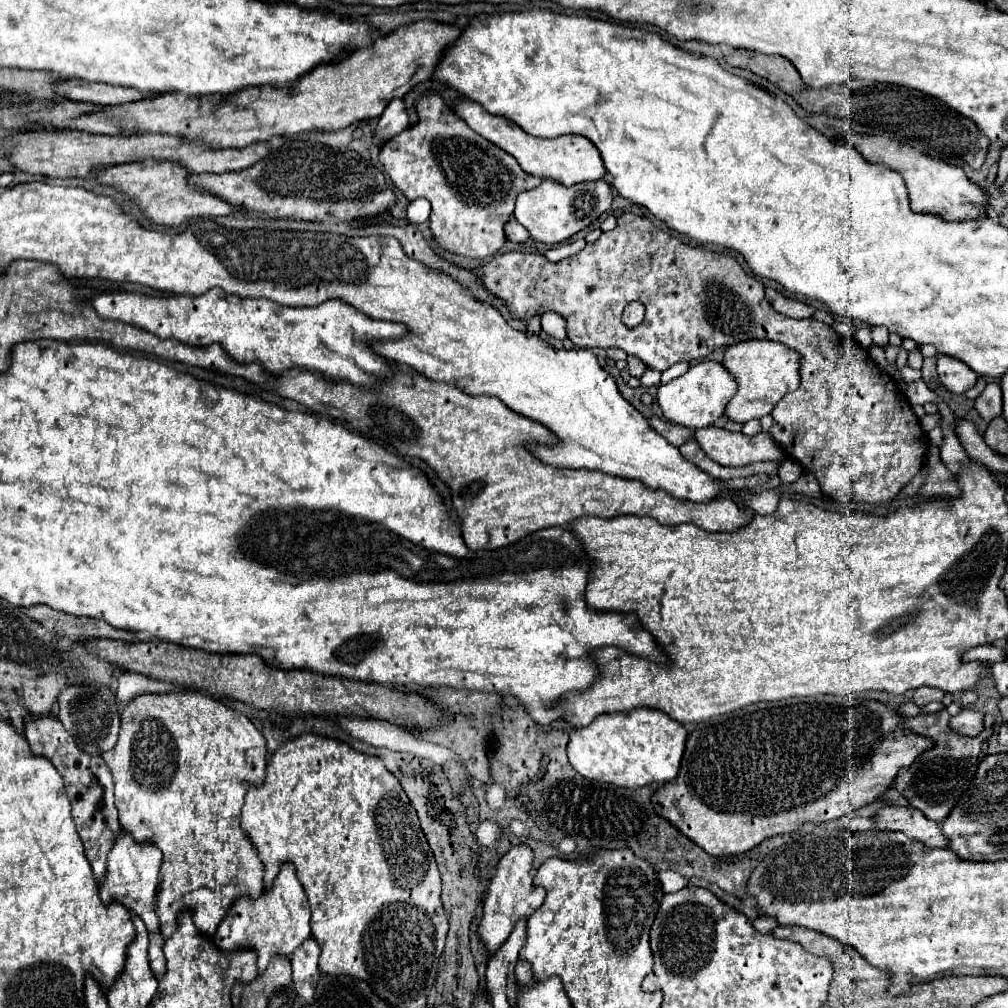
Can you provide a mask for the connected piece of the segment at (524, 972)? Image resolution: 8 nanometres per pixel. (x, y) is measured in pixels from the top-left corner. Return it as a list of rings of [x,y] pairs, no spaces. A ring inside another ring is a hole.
[[[518,959],[518,963],[516,963],[516,979],[518,979],[520,983],[524,983],[524,985],[530,983],[528,979],[532,979],[532,965],[530,965],[528,961]]]

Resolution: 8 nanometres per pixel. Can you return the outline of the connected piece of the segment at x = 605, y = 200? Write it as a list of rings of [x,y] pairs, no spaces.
[[[544,179],[538,187],[524,191],[516,199],[514,217],[516,221],[528,229],[530,237],[538,243],[558,245],[578,231],[592,225],[602,213],[606,213],[612,205],[612,189],[608,181],[594,181],[594,183],[578,183],[572,187],[564,187],[556,181]]]

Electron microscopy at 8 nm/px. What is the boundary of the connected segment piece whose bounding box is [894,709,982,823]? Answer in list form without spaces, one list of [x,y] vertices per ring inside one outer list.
[[[944,709],[936,715],[918,715],[904,719],[904,729],[910,729],[912,733],[926,735],[936,741],[936,747],[922,753],[910,769],[902,769],[896,775],[896,789],[910,801],[912,807],[924,813],[924,817],[942,823],[948,817],[948,811],[952,811],[952,805],[964,791],[968,789],[976,767],[978,767],[978,755],[980,755],[980,737],[964,737],[960,733],[952,733],[948,727],[950,713]]]

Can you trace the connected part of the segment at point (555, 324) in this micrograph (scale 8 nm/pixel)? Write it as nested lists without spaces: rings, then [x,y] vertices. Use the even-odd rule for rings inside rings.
[[[556,313],[542,315],[542,329],[556,339],[566,339],[566,319],[562,315]]]

